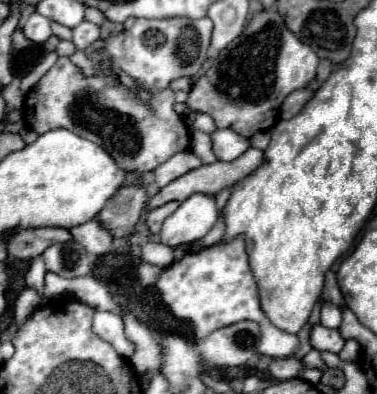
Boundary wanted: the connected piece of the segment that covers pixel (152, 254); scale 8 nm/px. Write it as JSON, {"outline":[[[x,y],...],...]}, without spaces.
{"outline":[[[138,231],[132,233],[130,237],[130,243],[132,245],[138,245],[142,249],[142,257],[144,261],[152,263],[152,265],[158,265],[158,267],[166,267],[174,261],[174,251],[166,245],[162,245],[160,241],[148,241],[144,235],[140,235]]]}

